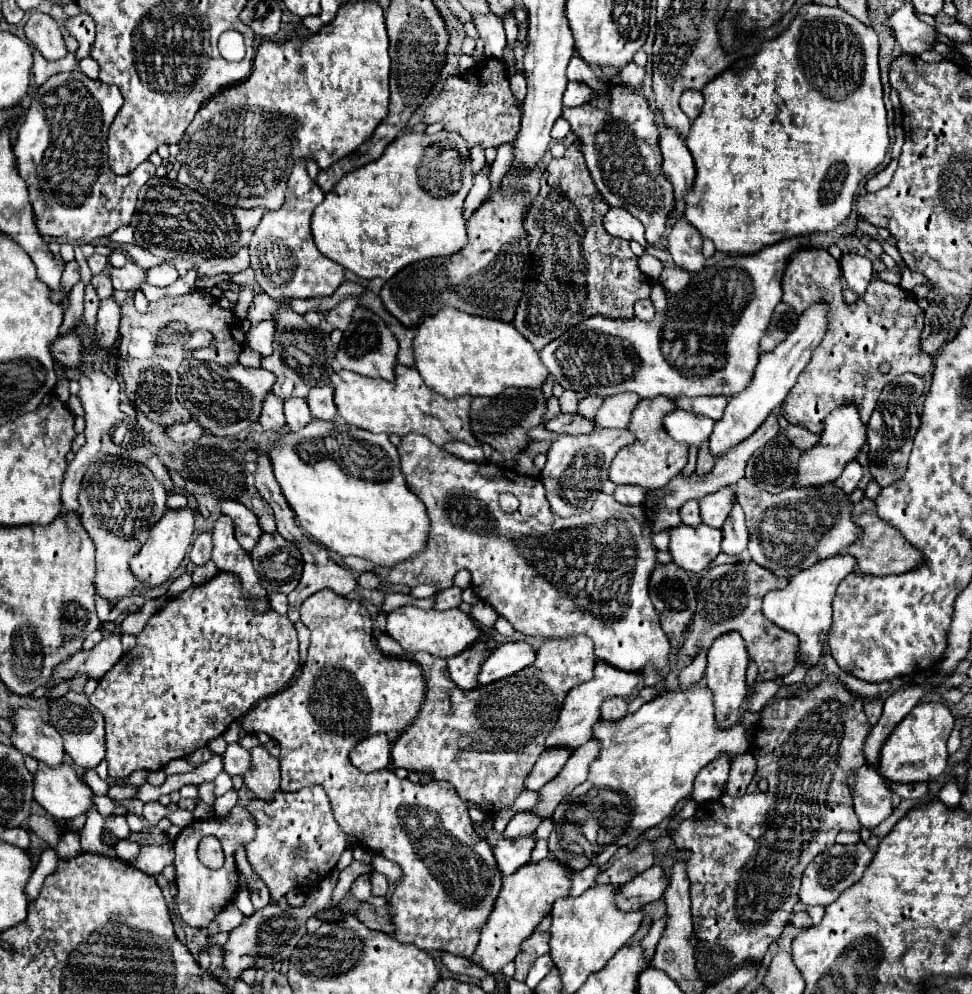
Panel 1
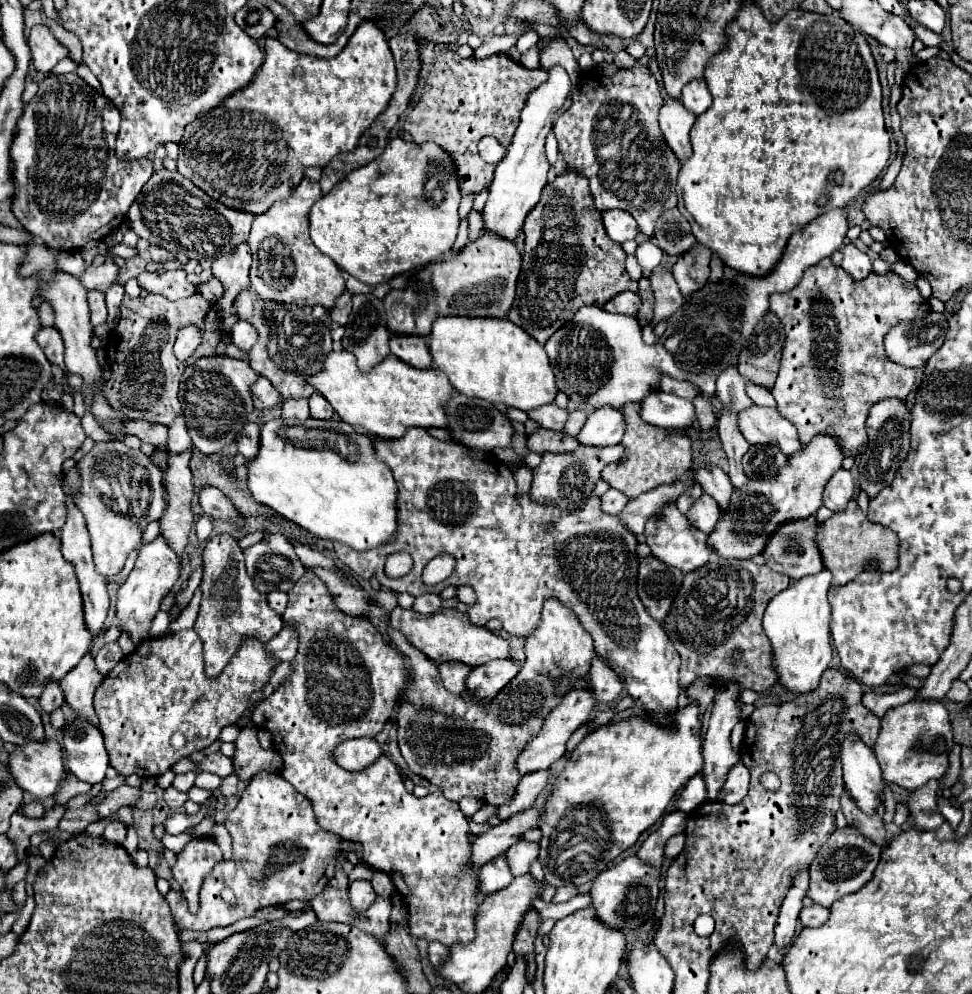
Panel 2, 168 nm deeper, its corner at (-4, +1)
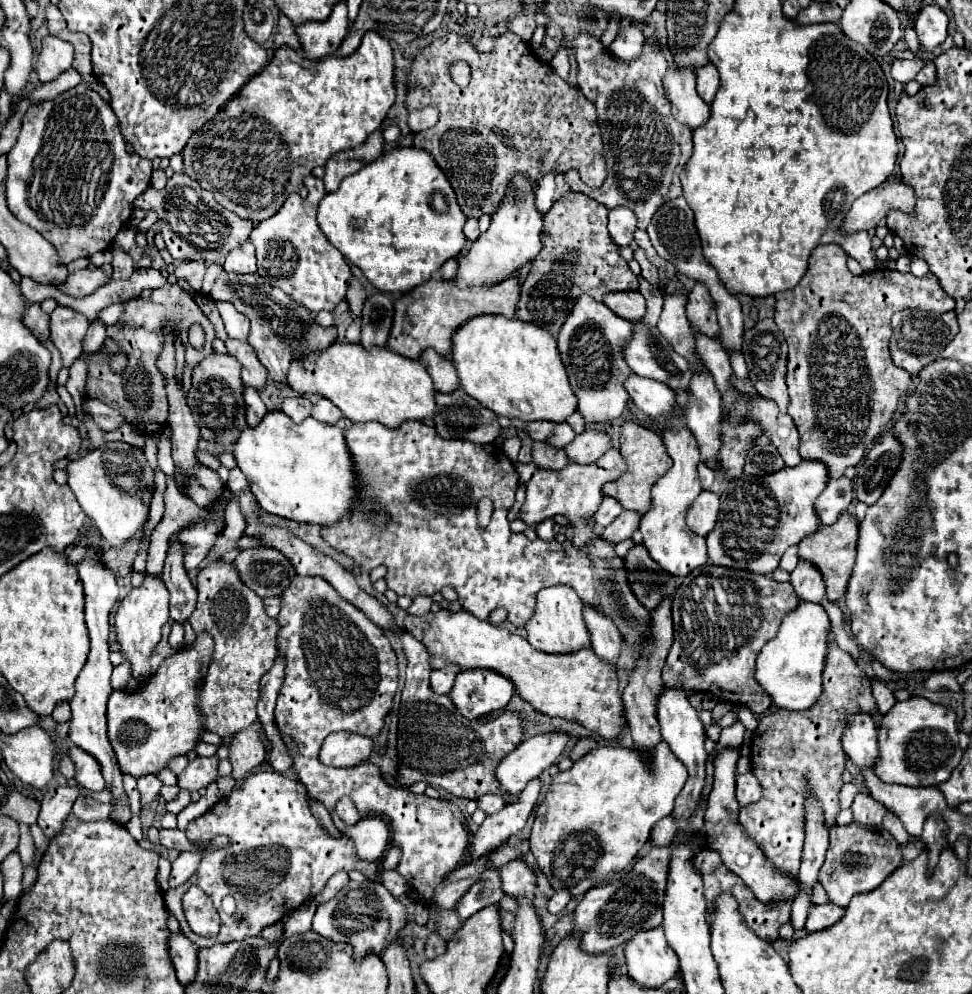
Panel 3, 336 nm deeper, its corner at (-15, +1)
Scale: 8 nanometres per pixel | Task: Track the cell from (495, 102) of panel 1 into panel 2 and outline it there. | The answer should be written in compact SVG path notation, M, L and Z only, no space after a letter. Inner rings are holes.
M454 50L438 54L436 64L426 82L426 90L414 110L406 116L404 130L412 134L414 142L436 142L452 154L458 168L462 194L478 194L494 174L494 166L484 162L478 154L478 142L484 136L496 136L502 146L508 146L520 122L520 110L528 92L546 80L546 72L526 70L506 54L488 58L460 58Z

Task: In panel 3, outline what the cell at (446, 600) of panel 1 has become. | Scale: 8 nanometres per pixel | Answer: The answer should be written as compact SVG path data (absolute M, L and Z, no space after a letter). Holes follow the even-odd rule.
M415 596L413 604L407 608L407 614L415 614L415 616L427 614L429 608L431 608L431 604L433 604L433 600L429 596Z

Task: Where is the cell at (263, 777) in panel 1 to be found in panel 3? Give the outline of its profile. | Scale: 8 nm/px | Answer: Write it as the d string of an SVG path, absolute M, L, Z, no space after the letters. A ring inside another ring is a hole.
M253 722L251 726L243 728L239 734L235 734L229 742L229 762L233 766L233 778L243 780L251 772L255 772L261 762L265 760L265 746L259 736L261 722Z

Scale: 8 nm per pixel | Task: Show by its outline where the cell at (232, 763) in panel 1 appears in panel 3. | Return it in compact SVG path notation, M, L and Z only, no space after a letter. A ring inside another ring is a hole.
M197 756L177 776L177 786L181 790L187 790L187 792L205 788L209 782L213 782L217 778L217 764L219 764L219 760L215 756L211 756L211 758Z

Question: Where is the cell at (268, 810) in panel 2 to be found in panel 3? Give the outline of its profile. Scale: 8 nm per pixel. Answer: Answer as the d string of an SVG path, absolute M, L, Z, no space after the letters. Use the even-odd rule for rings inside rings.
M259 770L247 776L229 796L223 796L219 804L211 806L203 816L189 822L187 840L203 852L203 860L195 874L183 884L163 894L167 908L179 920L179 928L185 922L181 918L181 896L189 886L199 886L213 898L215 906L221 906L223 896L233 896L237 906L247 912L245 922L235 922L231 916L221 914L221 932L215 938L201 938L185 928L181 932L199 948L211 948L213 944L229 944L259 936L265 926L279 922L285 914L299 908L303 902L315 898L337 870L359 870L369 882L377 880L379 864L359 860L353 840L347 834L331 836L311 814L305 800L305 786L273 770ZM219 834L229 836L229 846L211 850L211 840Z

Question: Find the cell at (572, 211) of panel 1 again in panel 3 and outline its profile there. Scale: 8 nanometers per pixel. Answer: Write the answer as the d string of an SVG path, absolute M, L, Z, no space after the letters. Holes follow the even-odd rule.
M567 192L551 206L543 218L543 248L537 260L531 262L531 270L521 286L521 298L517 302L519 320L537 324L557 336L579 294L591 294L595 300L603 300L609 292L639 288L637 276L619 256L615 242L611 242L607 214L609 210L603 204L579 192Z

